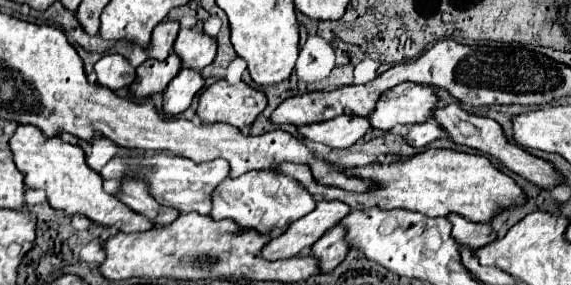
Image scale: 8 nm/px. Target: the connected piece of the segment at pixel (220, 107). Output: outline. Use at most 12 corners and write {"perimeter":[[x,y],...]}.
{"perimeter":[[219,79],[199,95],[203,123],[243,129],[265,107],[263,91]]}

